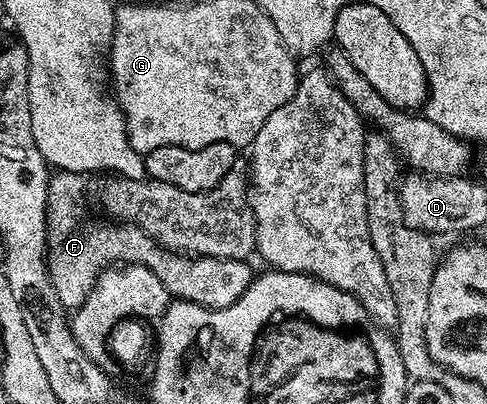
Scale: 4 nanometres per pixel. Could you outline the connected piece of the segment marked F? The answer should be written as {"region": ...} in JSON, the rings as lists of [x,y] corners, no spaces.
{"region":[[[63,170],[54,172],[48,178],[46,195],[47,274],[49,274],[51,286],[54,287],[58,301],[62,303],[64,309],[74,311],[82,308],[86,304],[87,298],[90,297],[99,274],[104,269],[120,264],[149,268],[157,276],[157,279],[164,283],[172,298],[193,302],[200,308],[224,309],[232,306],[251,286],[255,278],[255,271],[252,271],[247,261],[223,261],[218,257],[186,257],[183,254],[173,253],[156,243],[149,234],[127,222],[111,223],[108,228],[100,227],[97,223],[84,223],[81,213],[85,201],[85,181],[87,179],[84,174]]]}

